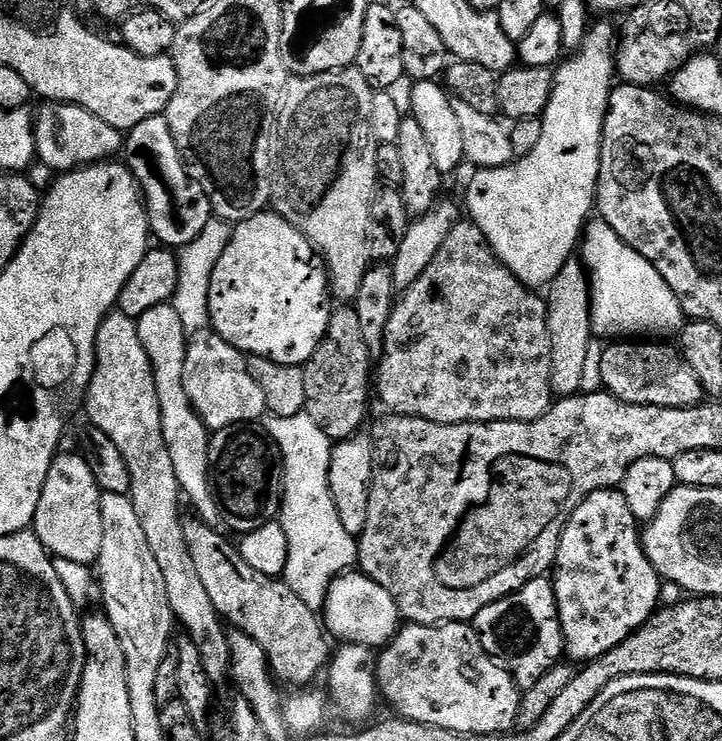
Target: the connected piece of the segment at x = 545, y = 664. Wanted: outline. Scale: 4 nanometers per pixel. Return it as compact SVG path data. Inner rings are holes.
M548 578L531 580L517 592L486 606L476 615L474 627L485 650L508 669L522 690L534 686L565 655L556 591Z

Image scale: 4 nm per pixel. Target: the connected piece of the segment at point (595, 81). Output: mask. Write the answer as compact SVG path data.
M593 23L584 43L571 53L572 60L565 59L555 69L556 85L552 87L552 97L542 117L544 125L538 146L534 146L530 154L501 168L481 168L473 171L472 181L468 184L467 219L476 224L482 234L486 234L496 257L527 288L543 289L556 277L558 270L562 270L562 266L566 266L566 262L573 259L575 252L572 251L575 248L577 251L582 233L596 208L602 130L616 76L614 45L617 40L618 32L615 27Z

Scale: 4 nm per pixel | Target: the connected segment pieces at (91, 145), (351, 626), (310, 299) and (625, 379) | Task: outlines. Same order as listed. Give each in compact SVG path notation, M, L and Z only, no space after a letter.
M44 102L40 109L35 109L32 125L32 141L36 144L36 160L44 163L52 174L74 172L77 168L87 168L89 164L103 164L121 155L126 139L125 133L118 131L110 122L102 122L90 110L77 104L63 102Z
M349 570L333 580L322 609L322 623L333 637L337 636L337 641L345 644L361 644L367 648L379 650L391 642L392 637L396 635L401 627L402 617L394 598L390 598L390 594L386 594L386 590L382 590L382 586L378 586L378 582L374 582L359 570Z
M265 210L256 216L246 218L233 227L230 246L226 246L222 258L218 258L218 266L214 266L214 274L210 278L210 318L212 319L210 328L217 336L221 336L223 340L230 342L230 346L234 346L239 352L248 356L261 356L270 362L278 362L286 366L303 366L312 357L314 350L318 350L318 346L326 334L326 326L333 313L333 309L328 308L328 304L330 305L328 269L324 267L321 257L313 248L312 243L297 228L290 226L290 222L286 222L286 218L282 218L277 212Z
M612 342L602 354L603 391L617 396L627 404L638 406L658 406L659 408L689 408L705 399L702 382L690 370L690 362L680 353L679 347L672 348L668 342Z

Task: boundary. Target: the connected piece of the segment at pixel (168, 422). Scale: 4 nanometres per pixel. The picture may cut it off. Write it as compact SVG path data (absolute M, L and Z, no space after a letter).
M169 303L148 310L146 314L140 316L137 324L143 349L146 350L146 354L151 360L159 412L162 414L163 438L166 441L170 458L173 460L174 474L179 482L181 493L187 498L187 501L189 498L196 510L195 515L204 524L217 529L222 521L220 505L216 503L216 497L209 482L210 430L192 408L189 395L185 392L185 384L182 382L188 333L182 326L178 312Z

